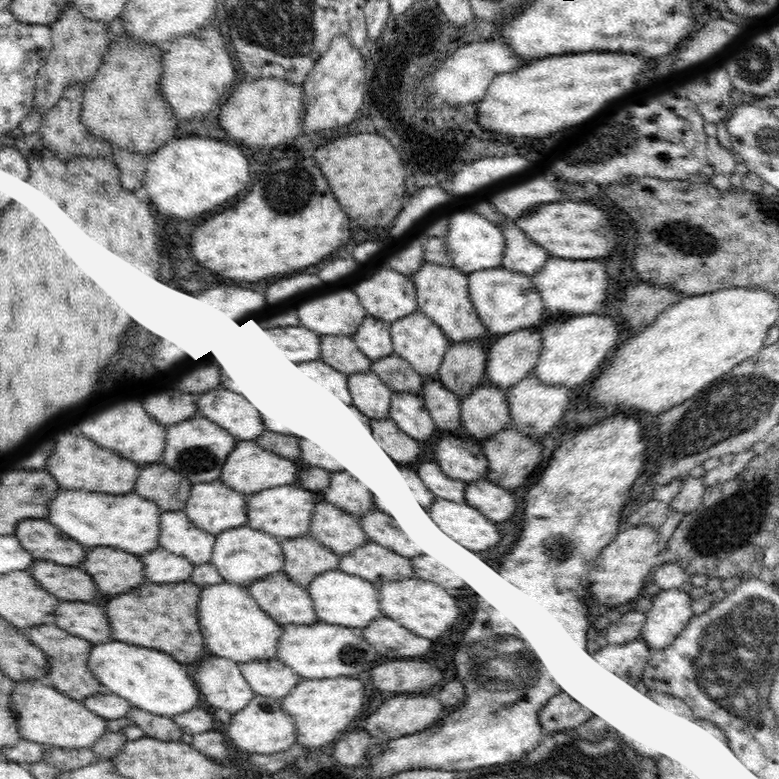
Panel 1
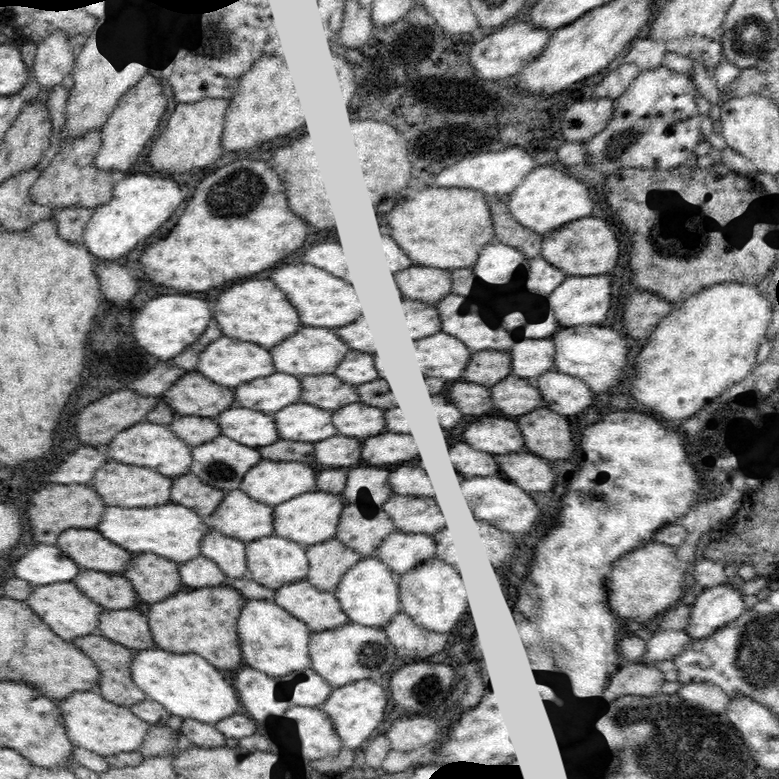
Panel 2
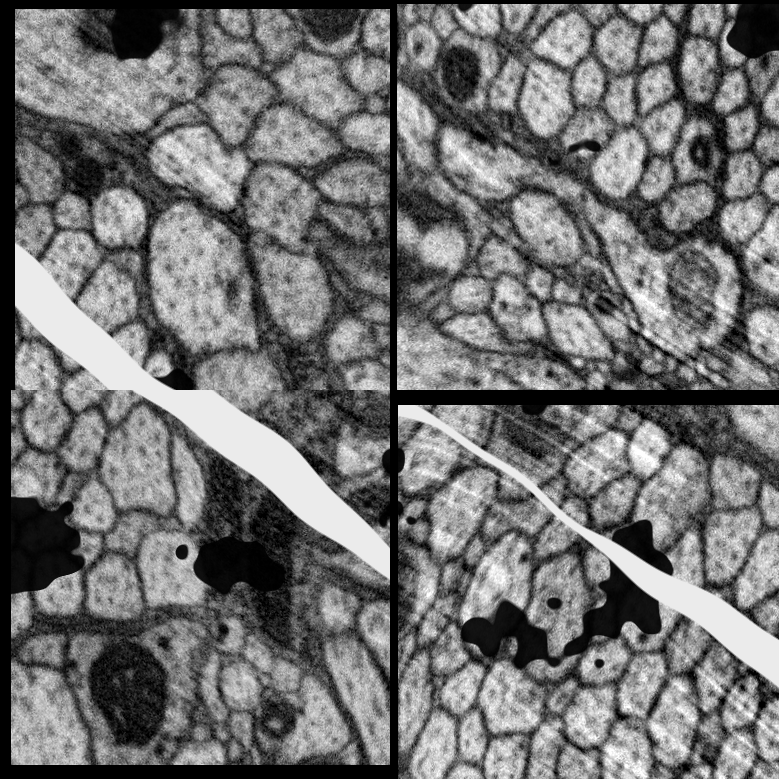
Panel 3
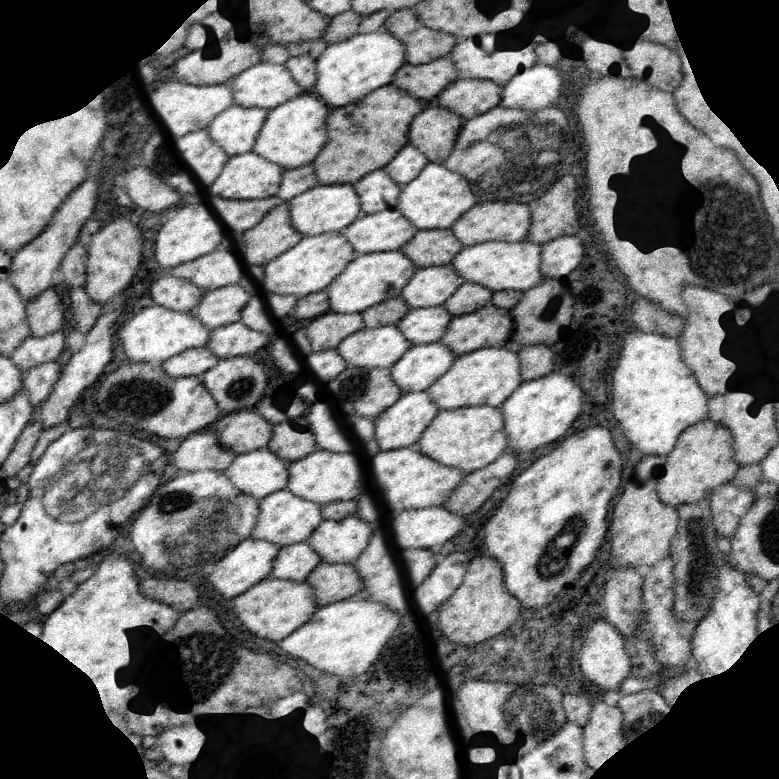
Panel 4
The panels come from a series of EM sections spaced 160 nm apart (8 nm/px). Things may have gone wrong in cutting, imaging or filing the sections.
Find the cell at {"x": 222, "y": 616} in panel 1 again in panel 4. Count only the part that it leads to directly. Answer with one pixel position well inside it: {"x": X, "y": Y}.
{"x": 292, "y": 134}

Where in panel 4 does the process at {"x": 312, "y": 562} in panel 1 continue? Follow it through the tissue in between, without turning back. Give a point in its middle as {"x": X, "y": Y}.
{"x": 274, "y": 234}

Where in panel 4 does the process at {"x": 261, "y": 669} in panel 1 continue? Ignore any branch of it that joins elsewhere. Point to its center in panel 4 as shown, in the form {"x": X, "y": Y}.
{"x": 235, "y": 128}

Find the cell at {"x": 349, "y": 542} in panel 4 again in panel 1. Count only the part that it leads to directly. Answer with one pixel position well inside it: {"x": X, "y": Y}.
{"x": 473, "y": 242}

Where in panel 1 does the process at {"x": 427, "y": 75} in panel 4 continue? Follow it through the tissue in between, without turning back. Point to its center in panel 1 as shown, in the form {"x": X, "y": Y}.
{"x": 85, "y": 621}

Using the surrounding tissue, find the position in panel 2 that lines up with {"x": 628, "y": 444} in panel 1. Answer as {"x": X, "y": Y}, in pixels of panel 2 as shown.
{"x": 642, "y": 448}

